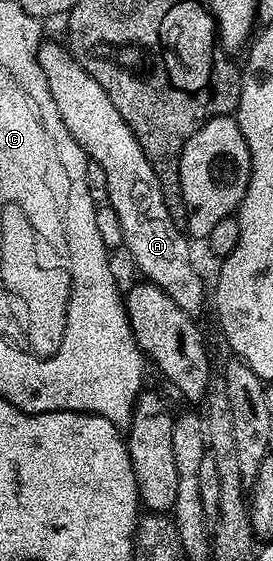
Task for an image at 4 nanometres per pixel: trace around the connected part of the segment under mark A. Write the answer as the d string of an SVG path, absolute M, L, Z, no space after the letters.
M42 42L37 50L38 65L49 82L62 125L66 125L70 137L74 137L85 156L102 165L106 173L107 206L118 213L126 251L132 254L137 269L147 282L158 285L158 289L162 289L162 293L166 293L166 297L187 315L199 316L204 307L204 283L192 268L189 240L166 209L160 182L146 153L142 153L142 145L138 145L134 133L130 133L130 125L122 119L122 113L118 113L108 90L88 72L83 62L80 64L76 60L79 58L63 42L60 43Z

